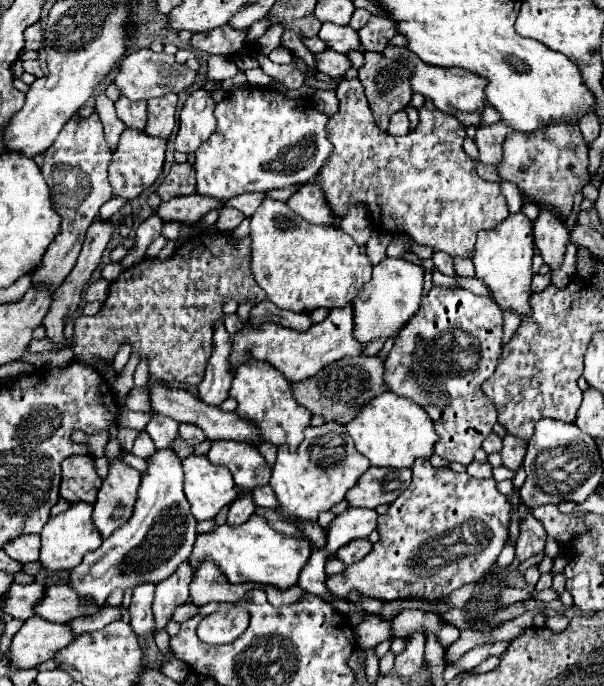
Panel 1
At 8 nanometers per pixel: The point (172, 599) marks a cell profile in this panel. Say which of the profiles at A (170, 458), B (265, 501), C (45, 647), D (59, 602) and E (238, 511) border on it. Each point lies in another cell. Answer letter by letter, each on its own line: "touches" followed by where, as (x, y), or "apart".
A: touches (173, 571)
B: apart
C: apart
D: apart
E: apart

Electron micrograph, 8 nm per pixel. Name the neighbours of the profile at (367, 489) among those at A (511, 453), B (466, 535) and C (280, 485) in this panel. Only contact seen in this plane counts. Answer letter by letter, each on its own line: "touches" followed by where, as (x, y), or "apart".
A: apart
B: touches (404, 488)
C: touches (356, 482)

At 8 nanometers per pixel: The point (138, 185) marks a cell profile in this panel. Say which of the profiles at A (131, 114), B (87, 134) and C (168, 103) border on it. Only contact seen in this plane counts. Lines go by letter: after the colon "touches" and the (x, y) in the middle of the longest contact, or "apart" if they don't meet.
A: touches (134, 128)
B: touches (107, 175)
C: touches (154, 136)

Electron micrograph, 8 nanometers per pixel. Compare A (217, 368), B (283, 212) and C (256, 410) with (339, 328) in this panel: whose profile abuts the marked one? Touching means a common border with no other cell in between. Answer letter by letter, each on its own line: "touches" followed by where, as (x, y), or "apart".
A: touches (230, 354)
B: touches (340, 307)
C: touches (268, 363)

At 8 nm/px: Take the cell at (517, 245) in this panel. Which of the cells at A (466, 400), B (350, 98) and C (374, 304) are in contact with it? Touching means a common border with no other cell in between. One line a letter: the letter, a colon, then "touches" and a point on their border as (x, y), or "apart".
A: touches (496, 303)
B: touches (483, 229)
C: apart

